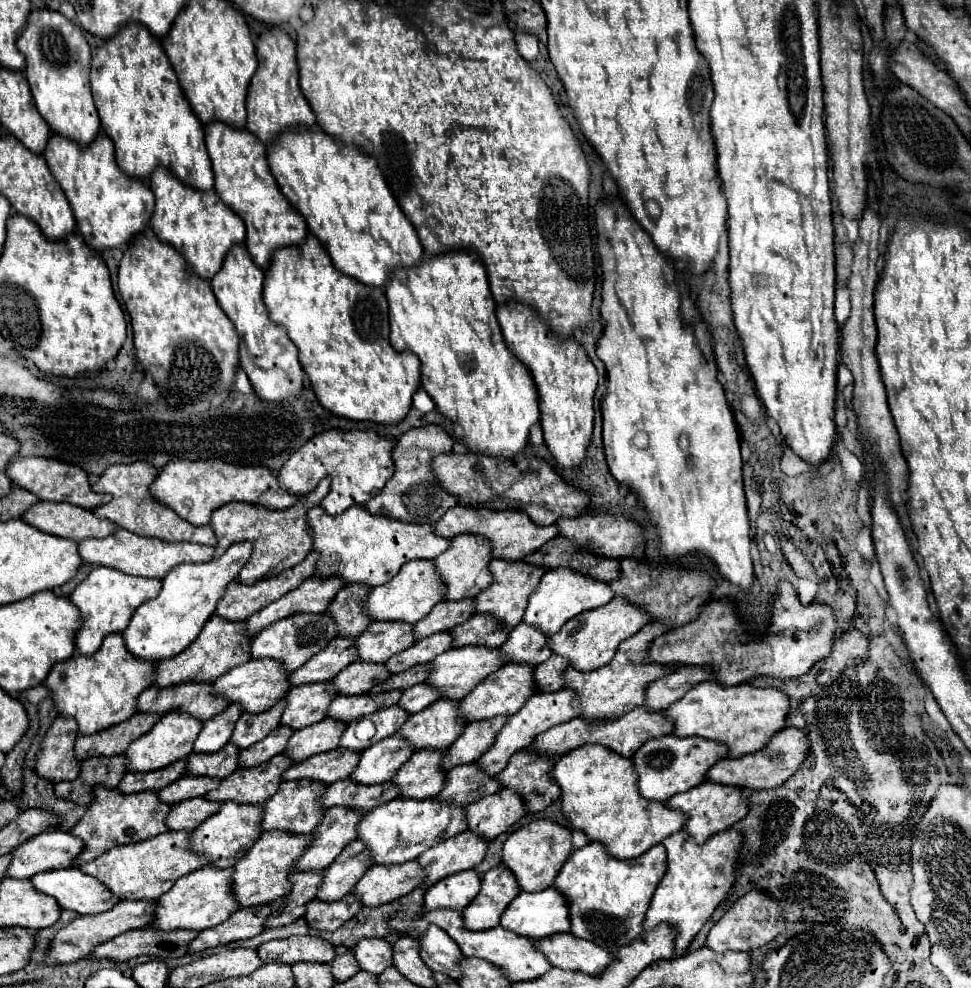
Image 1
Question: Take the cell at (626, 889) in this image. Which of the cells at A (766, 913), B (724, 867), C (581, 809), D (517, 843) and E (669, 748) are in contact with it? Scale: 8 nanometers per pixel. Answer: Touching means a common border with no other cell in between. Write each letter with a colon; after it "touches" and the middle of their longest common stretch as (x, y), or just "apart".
A: apart
B: touches (657, 886)
C: touches (623, 858)
D: touches (561, 866)
E: apart

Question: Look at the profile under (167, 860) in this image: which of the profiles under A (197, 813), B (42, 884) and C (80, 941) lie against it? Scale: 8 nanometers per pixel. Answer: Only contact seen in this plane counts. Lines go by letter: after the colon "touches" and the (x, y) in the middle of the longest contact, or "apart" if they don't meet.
A: touches (180, 829)
B: touches (99, 881)
C: touches (138, 899)

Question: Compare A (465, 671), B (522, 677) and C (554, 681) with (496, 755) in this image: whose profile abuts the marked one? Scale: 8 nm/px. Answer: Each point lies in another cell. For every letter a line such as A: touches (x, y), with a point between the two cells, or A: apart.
A: apart
B: touches (522, 705)
C: touches (550, 691)

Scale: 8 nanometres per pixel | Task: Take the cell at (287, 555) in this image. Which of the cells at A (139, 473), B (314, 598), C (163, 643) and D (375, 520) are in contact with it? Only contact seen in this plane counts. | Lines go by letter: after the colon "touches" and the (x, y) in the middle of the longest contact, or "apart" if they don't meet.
A: touches (214, 534)
B: apart
C: touches (249, 556)
D: touches (307, 524)

